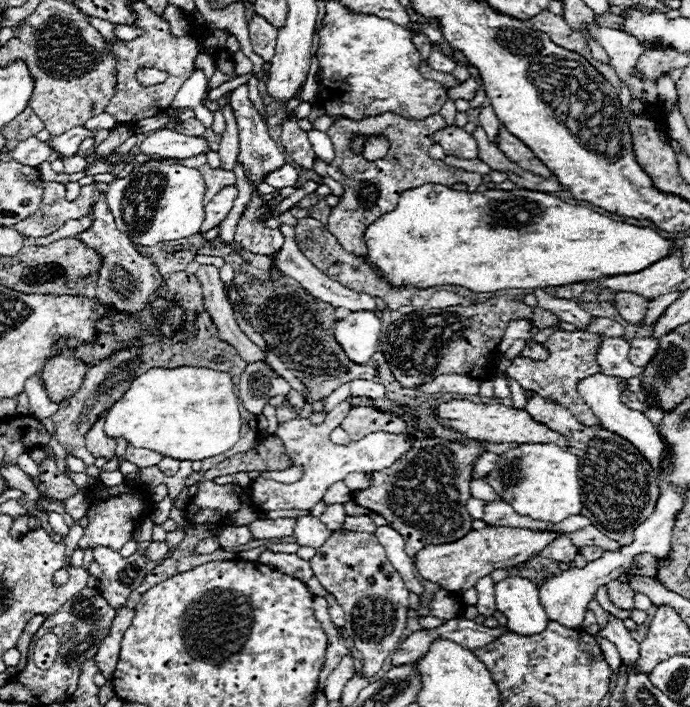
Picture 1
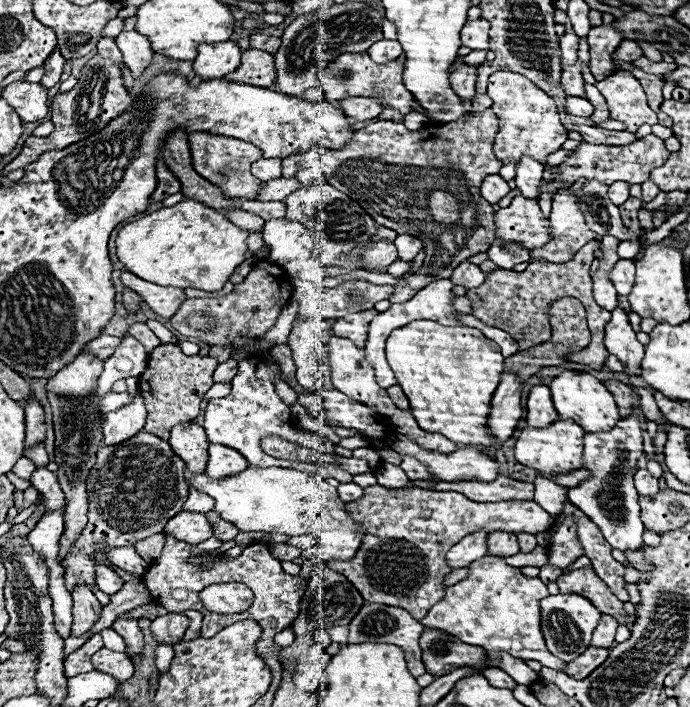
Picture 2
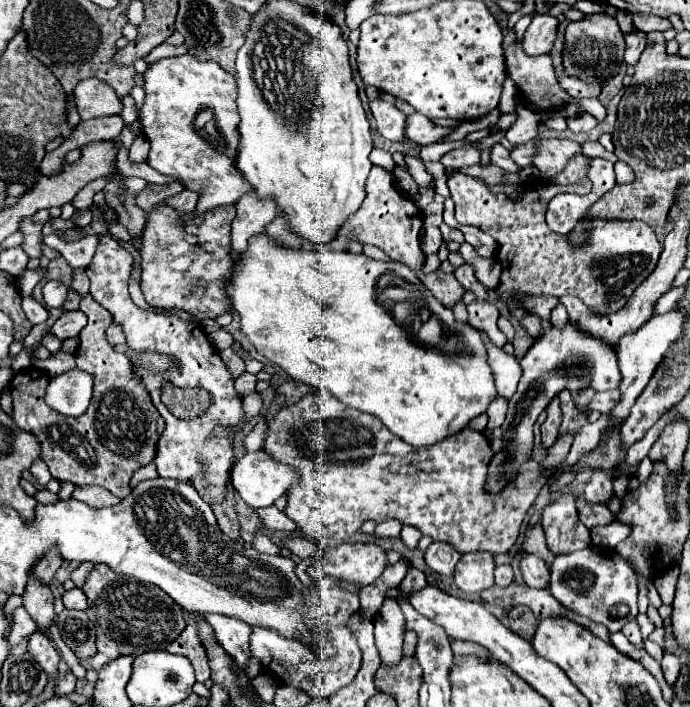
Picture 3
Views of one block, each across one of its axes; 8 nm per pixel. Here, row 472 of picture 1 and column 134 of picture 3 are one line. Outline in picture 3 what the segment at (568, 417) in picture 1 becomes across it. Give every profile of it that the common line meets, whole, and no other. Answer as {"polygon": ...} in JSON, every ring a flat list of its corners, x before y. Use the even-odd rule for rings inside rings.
{"polygon":[[106,564,94,566,82,590,88,598,86,614,92,624,96,624,98,646,96,656,79,660,86,670,102,670,118,656,138,656,146,650,164,650,186,628,182,608,176,608,166,592,160,592,154,584,144,584,128,576,116,576]]}

